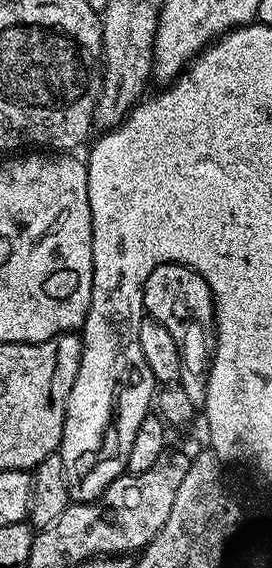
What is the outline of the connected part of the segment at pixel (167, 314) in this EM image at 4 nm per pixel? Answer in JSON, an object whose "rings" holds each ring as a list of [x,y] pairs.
{"rings":[[[159,265],[150,271],[150,275],[142,282],[142,309],[147,316],[153,317],[178,343],[178,355],[182,355],[182,371],[180,372],[179,385],[182,391],[186,391],[186,396],[190,403],[198,407],[203,406],[206,399],[206,387],[208,386],[208,366],[212,359],[212,347],[214,344],[214,318],[216,312],[212,306],[212,292],[202,279],[193,269],[186,265]]]}

